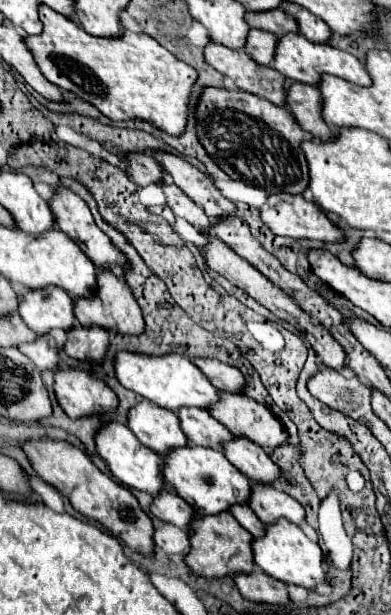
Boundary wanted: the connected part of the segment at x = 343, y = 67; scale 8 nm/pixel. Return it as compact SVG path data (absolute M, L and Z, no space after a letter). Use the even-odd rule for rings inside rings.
M286 33L284 37L278 39L272 67L288 79L296 79L296 81L310 83L310 85L318 83L322 73L342 77L342 79L346 79L350 83L356 83L356 85L370 85L370 77L364 71L364 65L354 55L350 55L346 51L340 51L340 49L334 49L328 43L312 43L306 37L302 37L300 33Z

